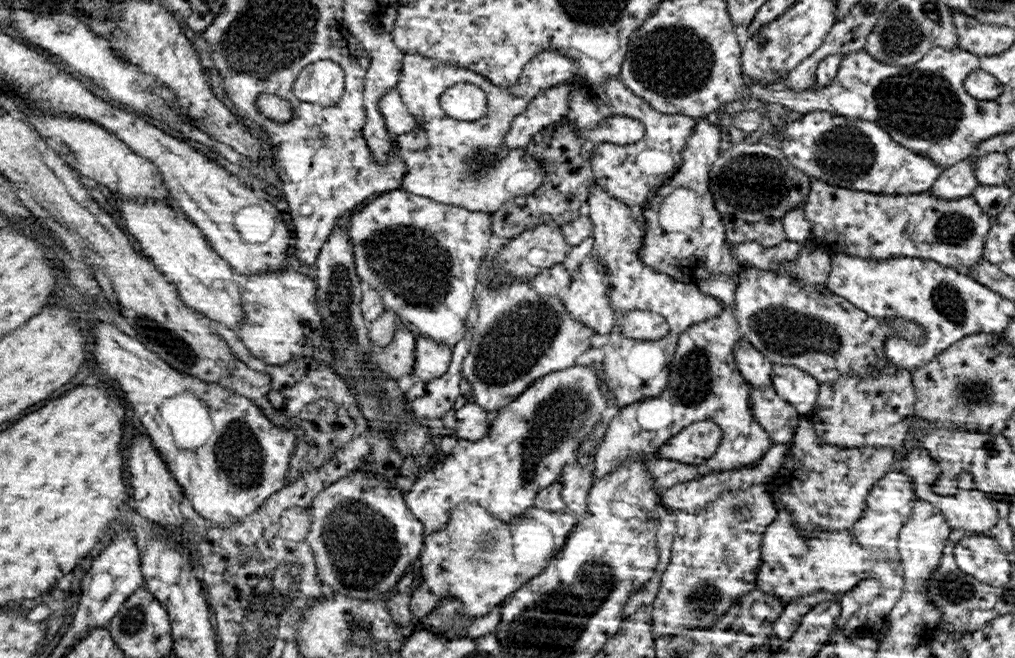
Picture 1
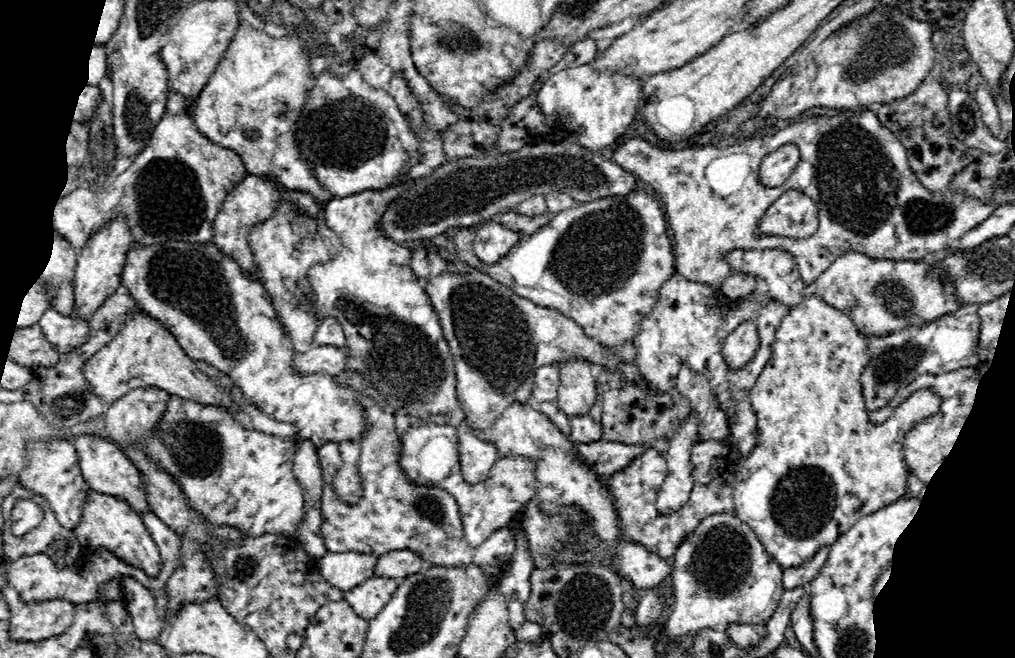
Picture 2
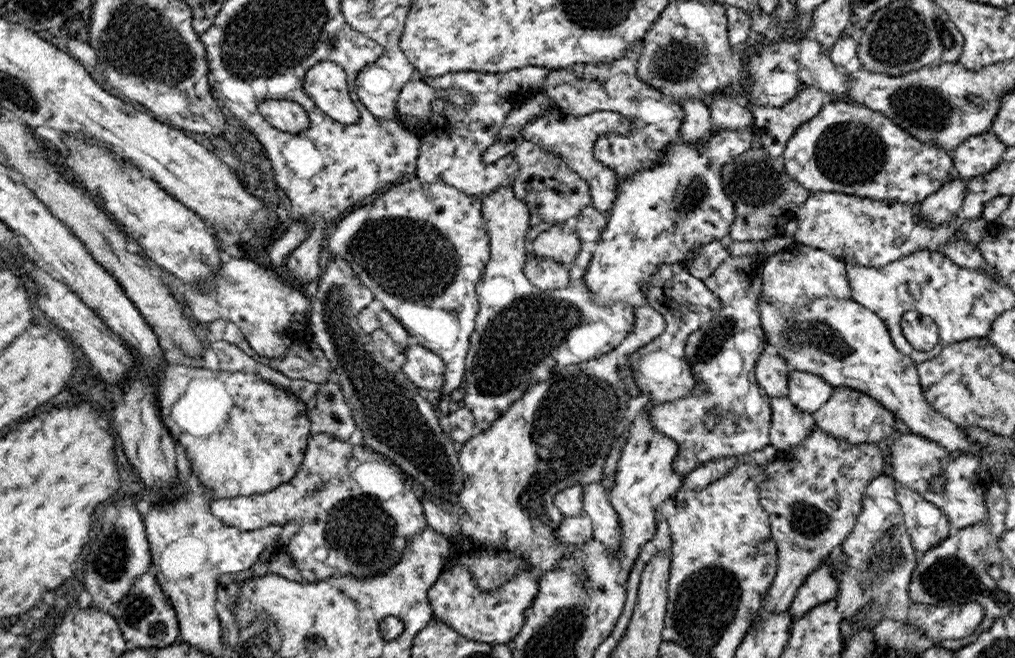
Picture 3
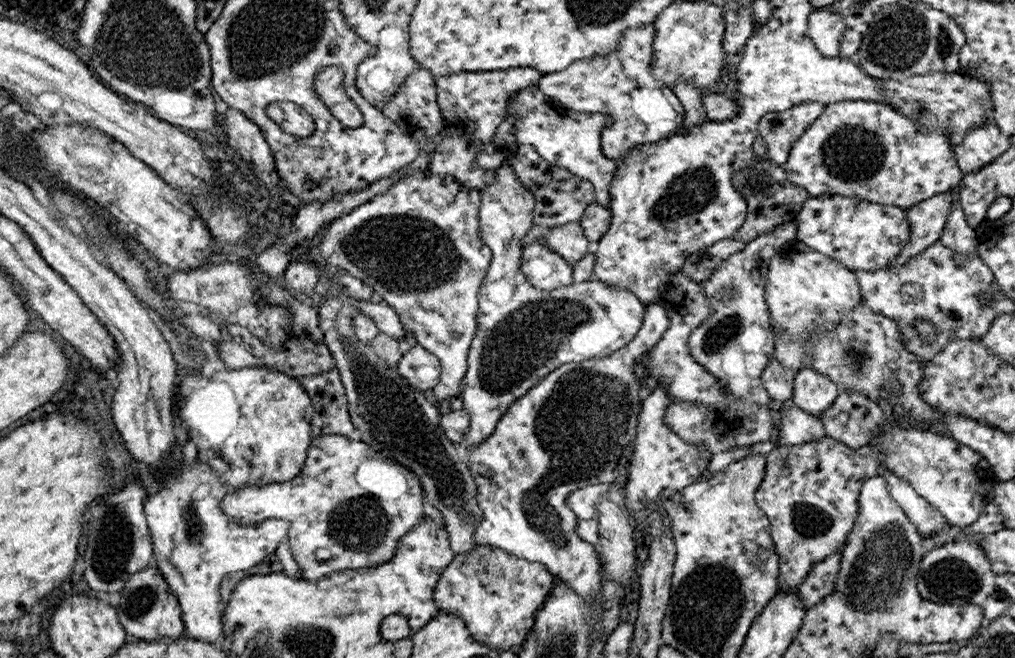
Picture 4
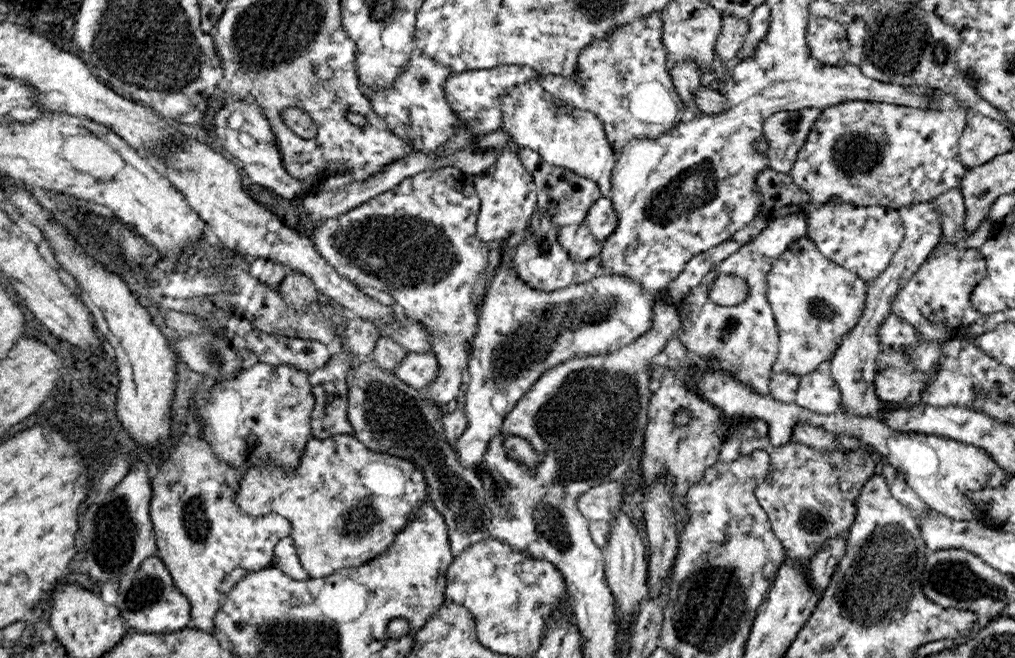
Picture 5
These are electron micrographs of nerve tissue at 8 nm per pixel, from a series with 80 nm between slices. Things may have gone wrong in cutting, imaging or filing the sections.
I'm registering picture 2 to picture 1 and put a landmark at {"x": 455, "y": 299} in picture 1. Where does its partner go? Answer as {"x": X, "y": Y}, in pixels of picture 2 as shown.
{"x": 550, "y": 286}

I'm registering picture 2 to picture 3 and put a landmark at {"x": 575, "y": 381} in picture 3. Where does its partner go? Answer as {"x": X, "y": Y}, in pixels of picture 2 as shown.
{"x": 439, "y": 380}

